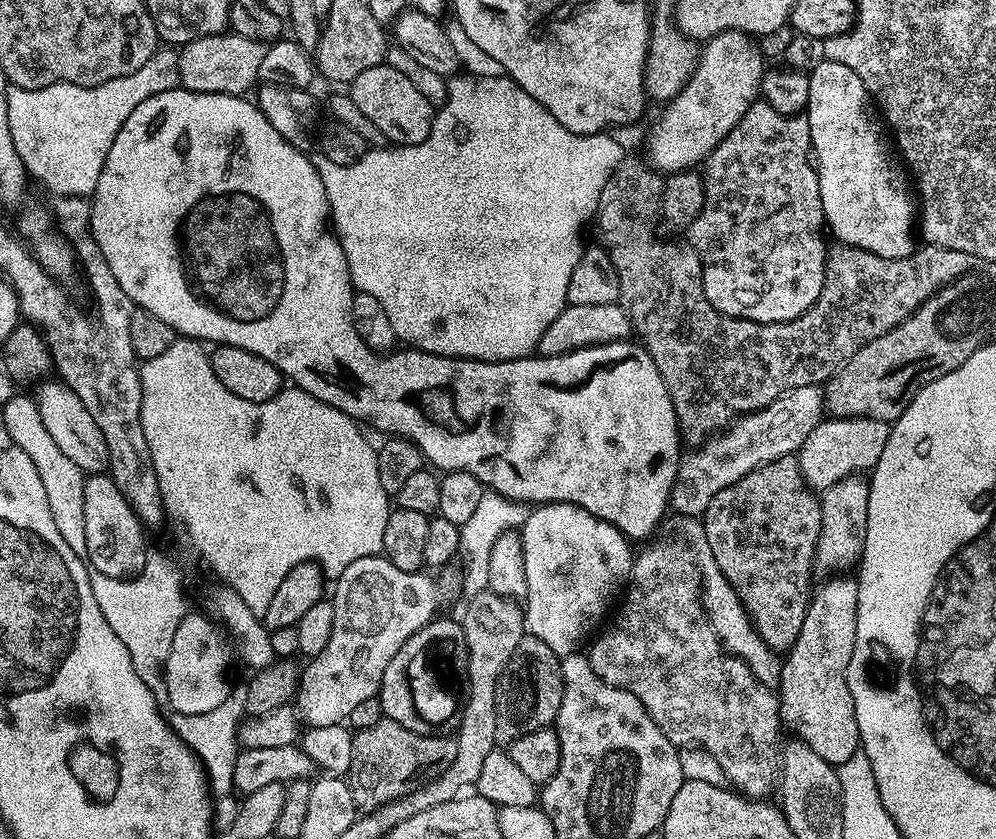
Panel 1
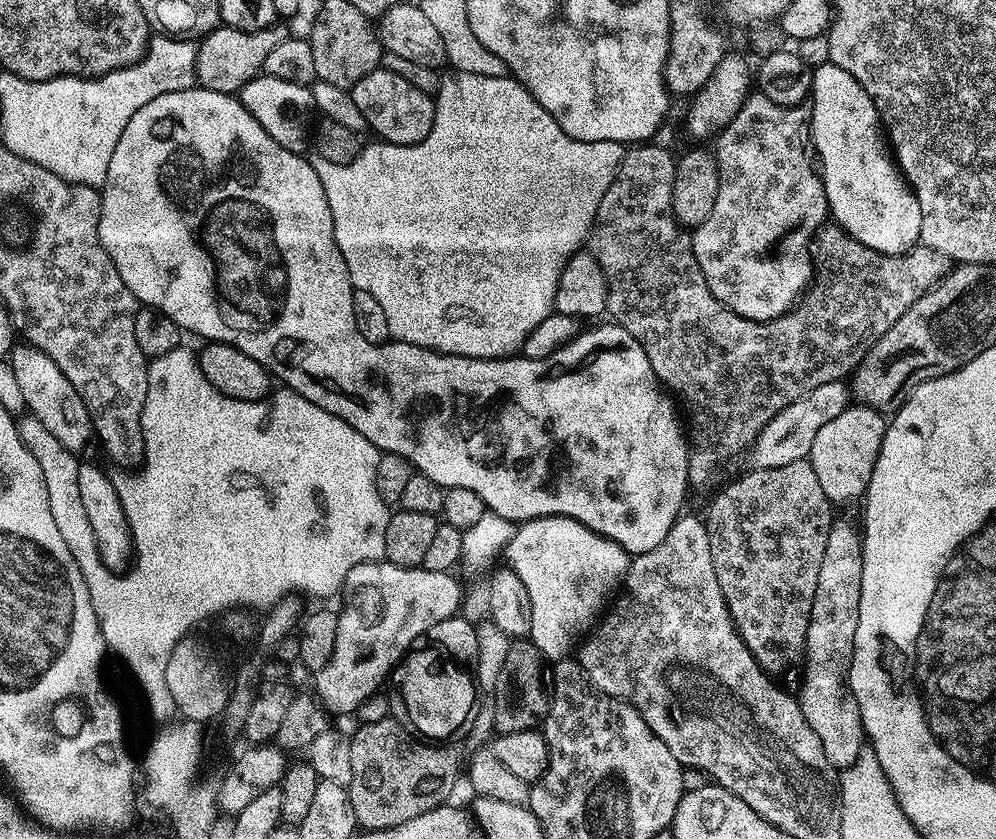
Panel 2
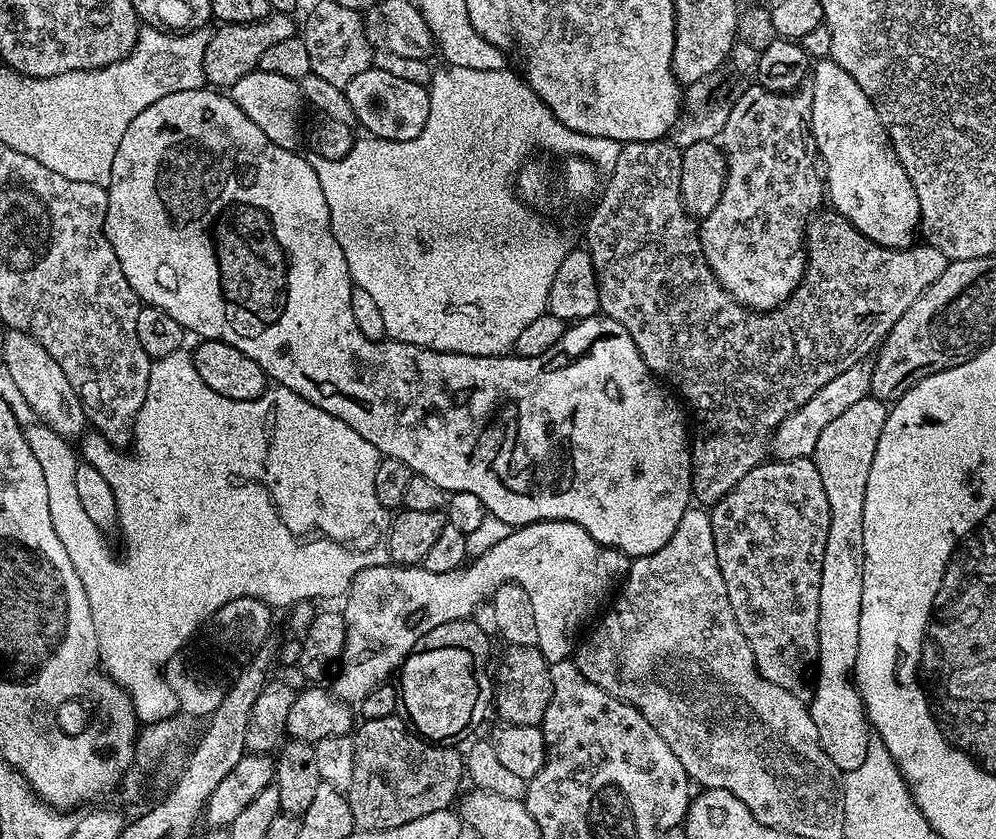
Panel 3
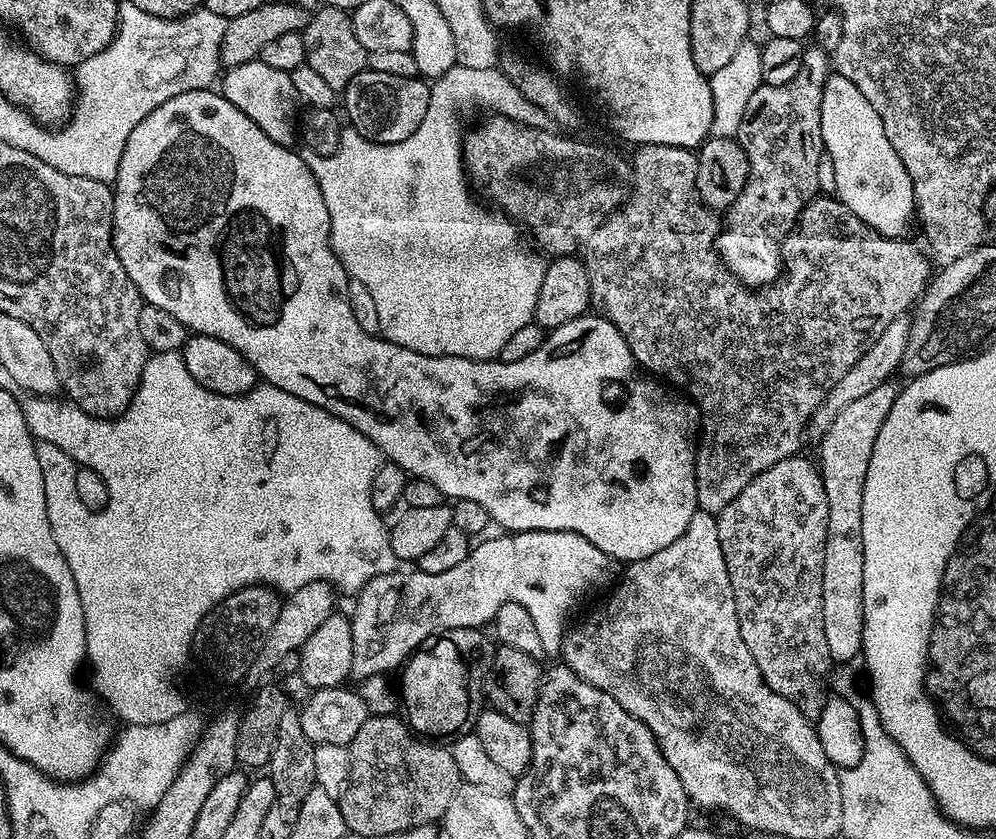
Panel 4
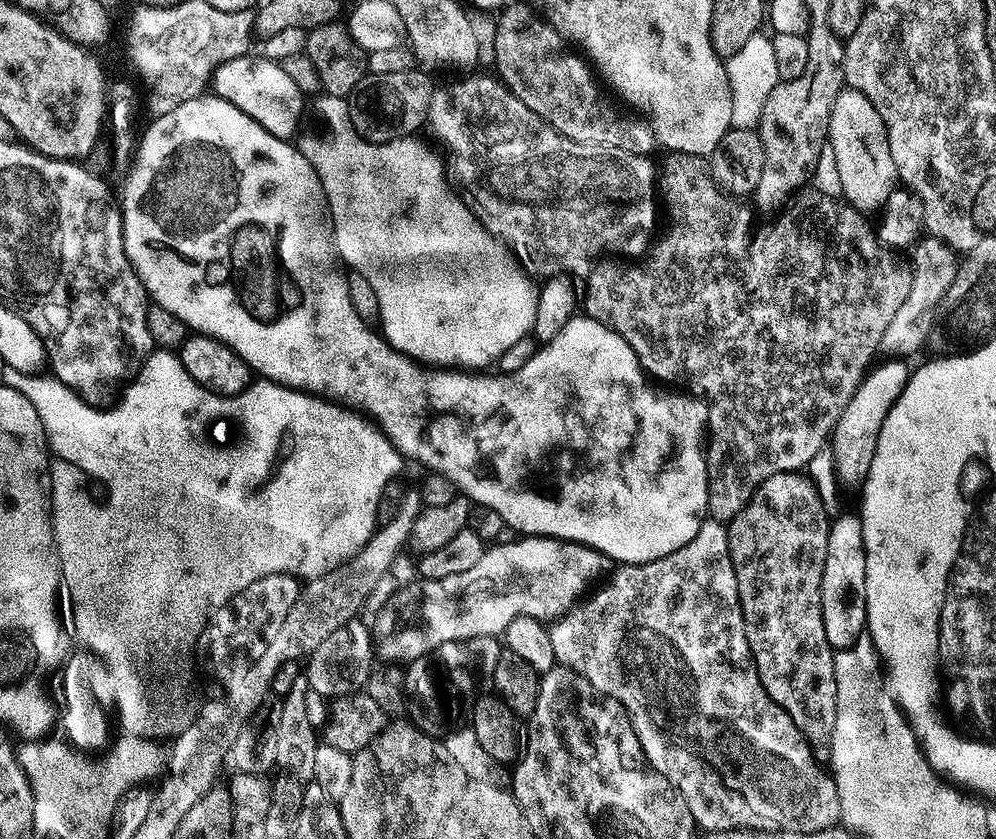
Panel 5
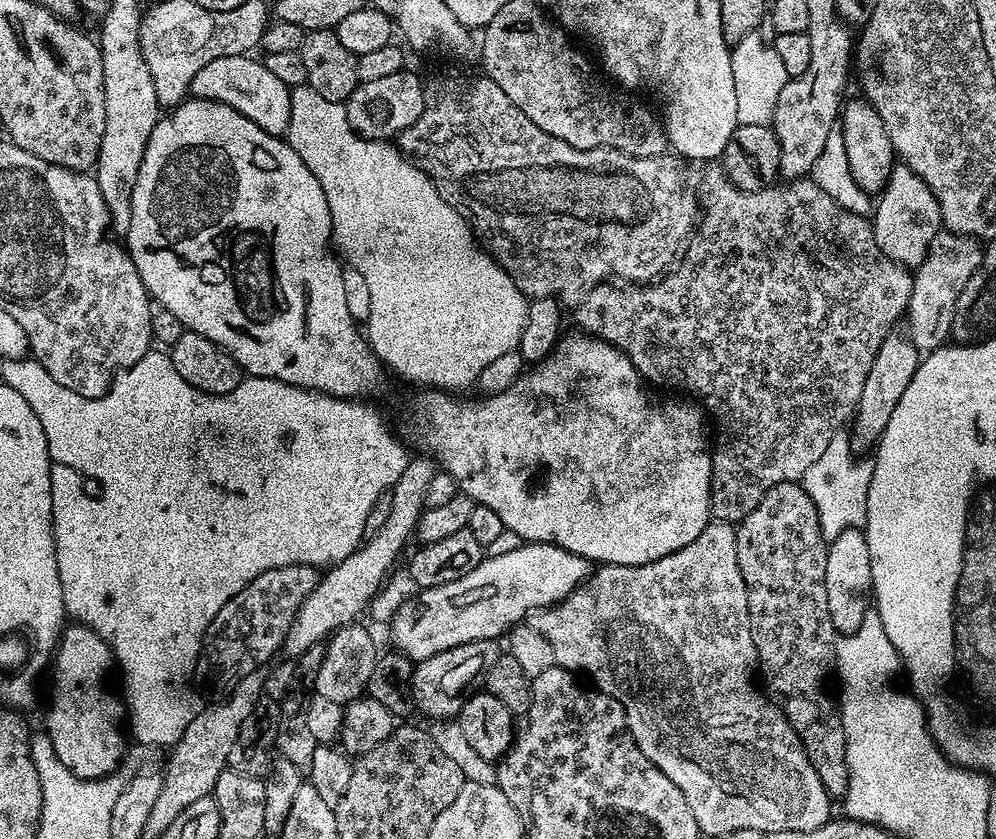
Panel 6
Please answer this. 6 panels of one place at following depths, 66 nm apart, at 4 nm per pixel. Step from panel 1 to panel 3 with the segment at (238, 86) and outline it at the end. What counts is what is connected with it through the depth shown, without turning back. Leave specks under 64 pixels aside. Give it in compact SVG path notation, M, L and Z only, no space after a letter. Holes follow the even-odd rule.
M269 11L266 18L249 24L220 24L217 32L208 37L206 54L202 58L204 79L213 89L231 90L238 78L246 78L246 74L257 71L262 62L262 54L270 46L282 42L285 38L297 35L298 24L286 12Z

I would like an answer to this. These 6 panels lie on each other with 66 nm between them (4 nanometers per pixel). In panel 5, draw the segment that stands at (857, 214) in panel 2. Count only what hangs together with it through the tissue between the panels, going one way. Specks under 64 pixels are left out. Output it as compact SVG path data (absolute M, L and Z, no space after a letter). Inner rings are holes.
M847 86L837 93L830 110L827 143L838 166L843 199L865 214L872 214L875 208L883 209L897 191L898 177L882 114L874 110L866 94Z

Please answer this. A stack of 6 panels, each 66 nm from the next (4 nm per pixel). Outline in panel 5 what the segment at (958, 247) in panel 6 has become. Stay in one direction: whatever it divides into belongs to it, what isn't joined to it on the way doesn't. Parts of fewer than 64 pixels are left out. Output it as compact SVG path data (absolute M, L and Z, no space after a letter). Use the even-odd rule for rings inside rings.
M925 235L917 239L910 255L912 255L910 294L906 294L906 302L902 302L902 306L894 313L890 326L886 326L886 334L882 334L880 343L880 352L888 358L909 358L908 356L914 355L923 346L932 330L936 308L946 290L950 288L950 282L956 277L957 253L938 238Z

